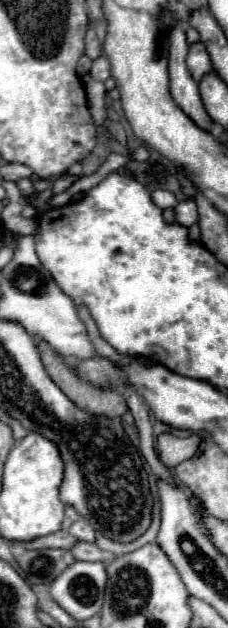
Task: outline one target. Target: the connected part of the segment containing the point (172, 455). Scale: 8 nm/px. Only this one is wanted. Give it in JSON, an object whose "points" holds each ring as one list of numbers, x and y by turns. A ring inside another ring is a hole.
{"points":[[170,433,158,435,158,455,168,469,174,469,178,463,190,459,196,453,198,445,200,445,198,435,190,437,174,437]]}

